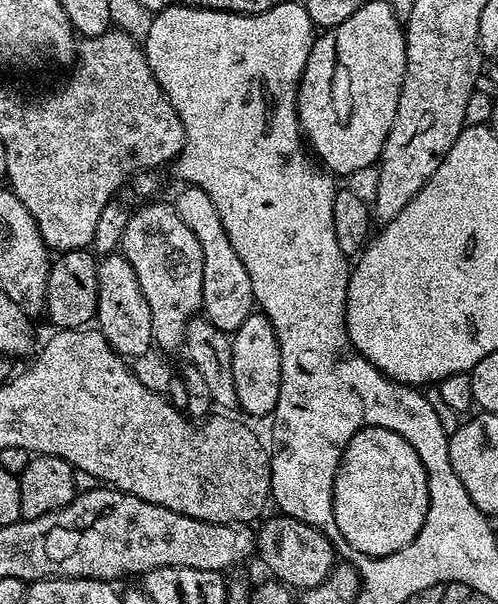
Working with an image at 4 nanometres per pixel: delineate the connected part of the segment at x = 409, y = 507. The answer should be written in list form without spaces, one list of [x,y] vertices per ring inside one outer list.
[[[364,426],[344,447],[332,482],[335,531],[372,558],[402,551],[417,538],[429,511],[429,480],[419,451],[392,429]]]

